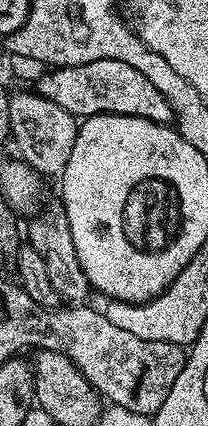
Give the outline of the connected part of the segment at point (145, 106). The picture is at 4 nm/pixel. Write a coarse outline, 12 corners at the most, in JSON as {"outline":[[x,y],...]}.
{"outline":[[119,59],[50,68],[42,97],[78,119],[172,126],[171,103]]}

